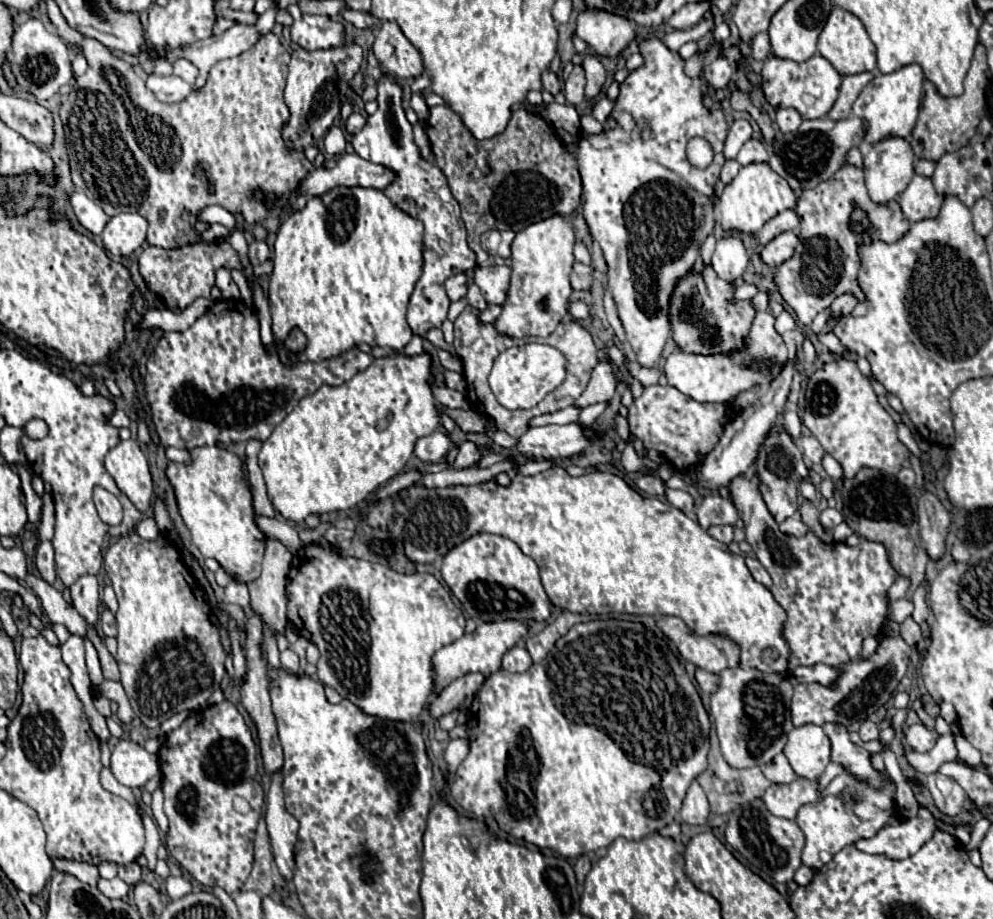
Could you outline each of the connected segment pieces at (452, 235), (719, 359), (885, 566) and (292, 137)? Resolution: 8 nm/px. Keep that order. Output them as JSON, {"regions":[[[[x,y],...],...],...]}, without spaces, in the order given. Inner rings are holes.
{"regions":[[[[387,73],[377,81],[377,105],[379,109],[367,117],[365,127],[353,137],[351,145],[357,155],[367,161],[391,167],[399,171],[399,179],[385,189],[385,195],[409,215],[415,215],[425,225],[425,251],[423,251],[423,275],[415,285],[415,291],[409,301],[407,323],[417,335],[425,335],[433,327],[441,327],[447,319],[449,297],[445,293],[445,279],[457,273],[467,273],[477,265],[475,253],[469,249],[465,239],[465,227],[459,219],[459,203],[451,197],[447,179],[437,165],[423,161],[419,147],[413,141],[411,123],[403,111],[403,87]],[[455,217],[455,219],[453,219]]],[[[759,311],[751,323],[749,335],[745,337],[743,349],[717,355],[689,355],[683,351],[675,351],[667,357],[663,371],[669,385],[693,397],[695,401],[731,403],[731,399],[735,399],[743,391],[749,391],[757,385],[767,387],[781,373],[787,359],[787,347],[783,343],[783,337],[775,331],[773,315]]],[[[739,477],[731,483],[731,495],[745,523],[747,543],[753,547],[757,559],[771,575],[773,579],[771,593],[787,613],[787,619],[783,623],[783,637],[789,645],[789,667],[795,669],[799,665],[817,665],[817,663],[839,667],[855,659],[861,653],[863,639],[867,635],[879,637],[887,623],[887,607],[889,607],[887,589],[893,585],[899,573],[893,569],[885,545],[869,539],[861,539],[861,543],[855,547],[849,547],[847,543],[823,543],[813,531],[799,537],[799,541],[797,537],[789,535],[781,537],[781,531],[773,515],[767,511],[767,505],[763,503],[757,485],[759,485],[757,477],[751,479]]],[[[355,43],[329,50],[308,51],[298,48],[291,53],[289,77],[285,87],[285,105],[289,107],[291,117],[281,129],[287,149],[305,151],[309,145],[315,145],[325,137],[333,119],[339,115],[343,97],[347,95],[349,79],[361,67],[361,61],[363,51]]]]}

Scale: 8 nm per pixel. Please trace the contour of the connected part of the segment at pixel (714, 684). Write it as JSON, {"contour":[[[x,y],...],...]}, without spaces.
{"contour":[[[697,669],[695,679],[697,679],[699,687],[701,687],[705,693],[715,693],[717,687],[719,687],[719,675],[707,673],[707,671],[703,671],[703,669]]]}

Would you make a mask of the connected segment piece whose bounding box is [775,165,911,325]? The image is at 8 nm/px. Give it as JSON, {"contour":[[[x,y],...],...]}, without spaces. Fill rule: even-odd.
{"contour":[[[843,165],[831,179],[819,183],[813,189],[803,191],[795,211],[801,221],[799,243],[795,247],[795,255],[775,267],[775,285],[781,297],[795,311],[795,315],[803,325],[811,325],[815,315],[827,309],[839,295],[849,293],[859,301],[863,301],[863,291],[857,283],[857,271],[859,271],[857,245],[867,243],[871,239],[883,239],[885,243],[893,243],[901,239],[911,225],[897,201],[877,205],[869,199],[865,181],[863,181],[863,169],[853,165]],[[853,201],[859,203],[859,207],[863,207],[863,211],[869,213],[871,225],[875,227],[875,235],[867,235],[867,233],[857,235],[849,231],[847,219],[851,215]],[[819,243],[823,243],[823,251],[819,249]],[[801,269],[803,269],[803,279],[801,279]]]}

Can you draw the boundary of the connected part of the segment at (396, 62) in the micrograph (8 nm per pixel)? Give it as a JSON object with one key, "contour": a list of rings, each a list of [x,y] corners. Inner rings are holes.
{"contour":[[[395,21],[381,23],[373,43],[373,53],[379,63],[399,79],[419,77],[425,71],[421,53],[411,45]]]}

